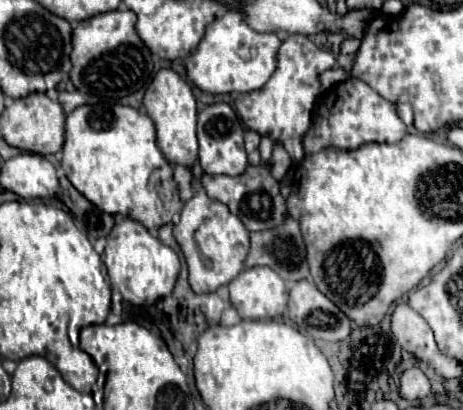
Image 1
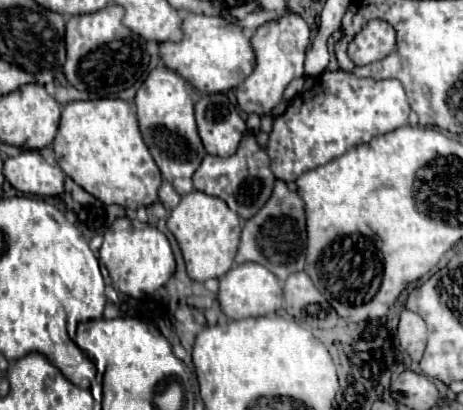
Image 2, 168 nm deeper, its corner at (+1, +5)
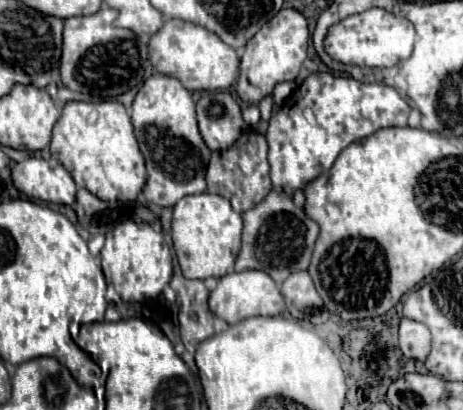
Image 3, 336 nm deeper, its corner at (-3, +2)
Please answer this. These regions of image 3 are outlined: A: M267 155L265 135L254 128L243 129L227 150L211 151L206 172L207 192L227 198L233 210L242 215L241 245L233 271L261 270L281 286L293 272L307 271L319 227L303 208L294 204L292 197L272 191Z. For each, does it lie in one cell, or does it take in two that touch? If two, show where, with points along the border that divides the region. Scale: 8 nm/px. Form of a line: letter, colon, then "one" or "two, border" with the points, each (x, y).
A: two, border (271, 191), (255, 204), (240, 214)

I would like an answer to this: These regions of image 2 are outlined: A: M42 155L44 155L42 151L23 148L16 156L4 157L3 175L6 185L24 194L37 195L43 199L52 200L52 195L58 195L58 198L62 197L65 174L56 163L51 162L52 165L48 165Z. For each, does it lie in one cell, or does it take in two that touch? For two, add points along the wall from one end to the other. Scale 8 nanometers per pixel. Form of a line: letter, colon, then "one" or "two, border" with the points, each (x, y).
A: one

